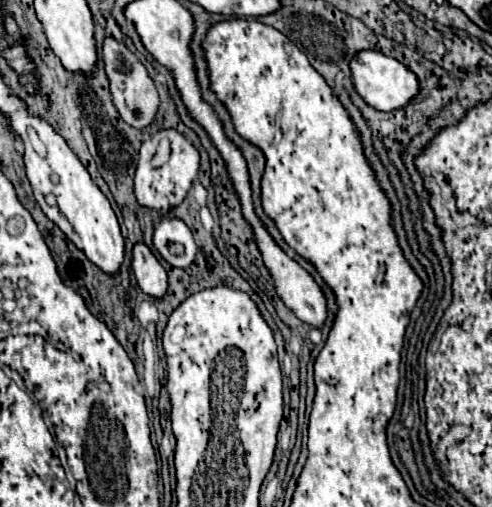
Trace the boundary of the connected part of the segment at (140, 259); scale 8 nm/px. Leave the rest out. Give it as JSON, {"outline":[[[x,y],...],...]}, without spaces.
{"outline":[[[143,240],[133,244],[131,254],[133,254],[131,266],[133,266],[139,288],[145,294],[153,296],[153,298],[161,298],[167,290],[167,272],[165,272],[165,268],[159,264],[155,254],[149,250],[149,246]]]}

